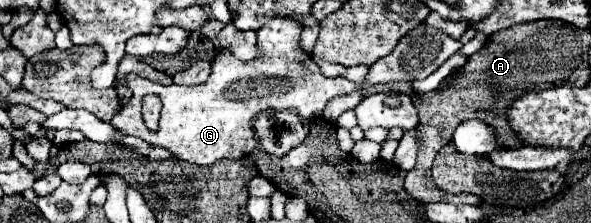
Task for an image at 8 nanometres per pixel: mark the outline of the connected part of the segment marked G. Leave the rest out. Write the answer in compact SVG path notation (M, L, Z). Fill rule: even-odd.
M281 17L281 19L271 19L261 31L257 31L257 59L251 59L249 63L241 63L235 55L229 55L229 51L217 51L213 59L213 71L205 83L199 85L157 85L151 83L139 75L129 73L127 77L127 89L131 89L133 97L127 105L121 107L121 111L111 119L111 123L125 131L127 135L139 137L151 145L163 147L177 155L183 161L195 163L195 165L213 165L219 159L239 159L245 157L253 151L255 147L255 131L253 131L253 121L259 113L267 111L283 111L283 109L293 109L301 117L311 119L319 117L327 105L329 99L337 95L345 95L355 89L355 85L345 79L345 77L325 77L313 57L303 51L301 47L301 25L291 19L291 17ZM149 93L159 95L163 107L161 107L161 119L159 119L159 131L153 133L145 127L143 115L141 115L141 99Z

